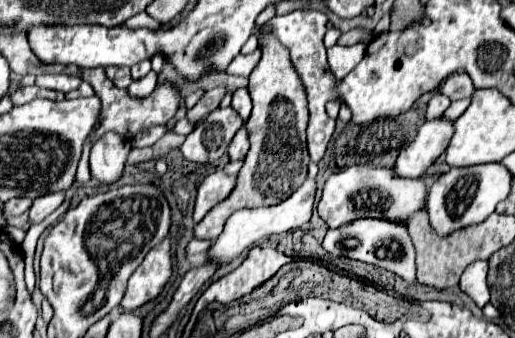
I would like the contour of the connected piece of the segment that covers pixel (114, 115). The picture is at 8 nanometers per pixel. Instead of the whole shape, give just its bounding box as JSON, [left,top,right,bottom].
[51,65,179,183]

